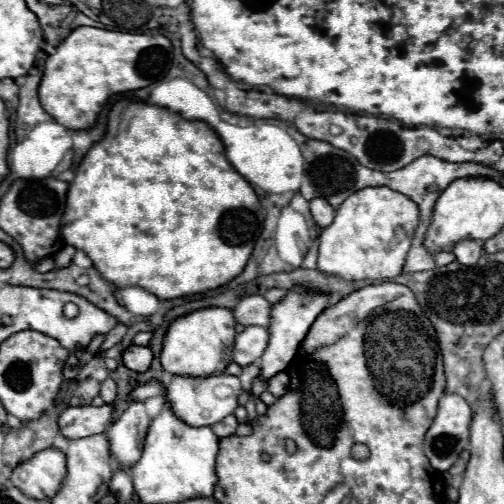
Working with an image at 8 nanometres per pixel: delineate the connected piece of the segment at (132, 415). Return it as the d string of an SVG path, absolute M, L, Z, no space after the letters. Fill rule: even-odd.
M128 402L126 410L108 428L108 440L112 458L120 468L130 468L142 452L144 436L148 432L150 418L146 414L144 402Z

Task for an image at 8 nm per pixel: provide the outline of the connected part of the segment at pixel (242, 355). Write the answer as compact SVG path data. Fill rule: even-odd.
M246 326L234 340L232 360L240 366L248 366L256 362L268 344L268 330L262 326Z

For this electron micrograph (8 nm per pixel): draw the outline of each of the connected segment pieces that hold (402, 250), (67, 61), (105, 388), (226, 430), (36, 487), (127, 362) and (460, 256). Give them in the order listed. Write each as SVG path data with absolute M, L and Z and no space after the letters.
M370 186L350 194L336 210L334 222L326 226L320 240L318 268L346 280L394 278L402 272L412 236L420 224L418 204L388 186Z
M78 26L46 60L44 76L40 82L40 104L58 124L64 124L64 128L70 130L90 128L110 96L138 90L164 78L166 72L170 70L170 52L172 44L162 34L132 34L94 26Z
M106 378L100 384L100 396L106 404L112 404L112 400L116 400L116 382L112 378Z
M226 416L224 420L216 422L216 424L212 426L212 430L214 430L214 434L216 434L218 438L226 438L226 436L232 436L232 434L234 434L236 426L238 426L238 420L236 420L234 416Z
M46 448L36 452L32 458L20 462L10 476L10 482L20 488L26 496L36 496L36 498L52 498L52 492L56 492L56 488L60 488L60 480L64 480L64 452L58 448Z
M128 346L124 350L124 366L134 372L144 372L150 368L152 362L152 350L148 346Z
M466 238L466 240L456 242L456 246L452 248L452 252L456 254L456 260L458 260L460 264L472 266L472 264L476 264L476 260L480 258L480 254L484 252L484 242L482 242L482 240Z

